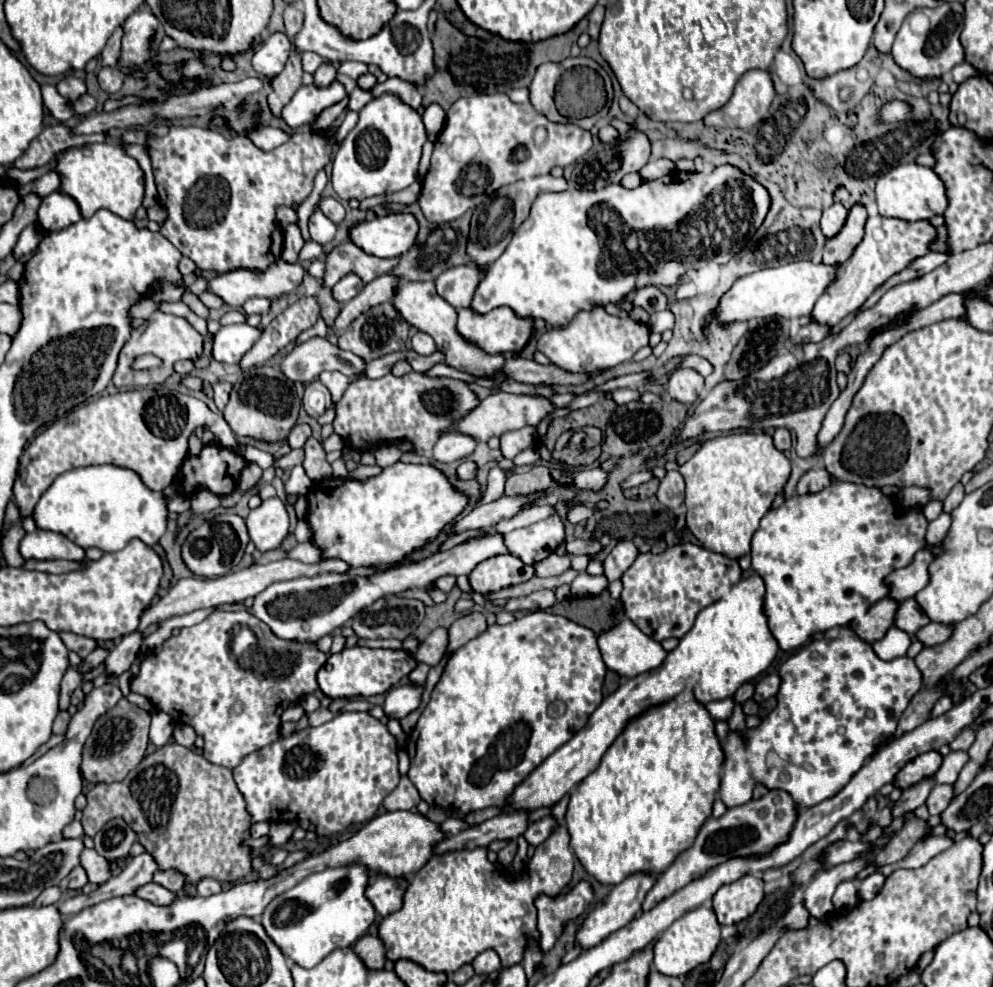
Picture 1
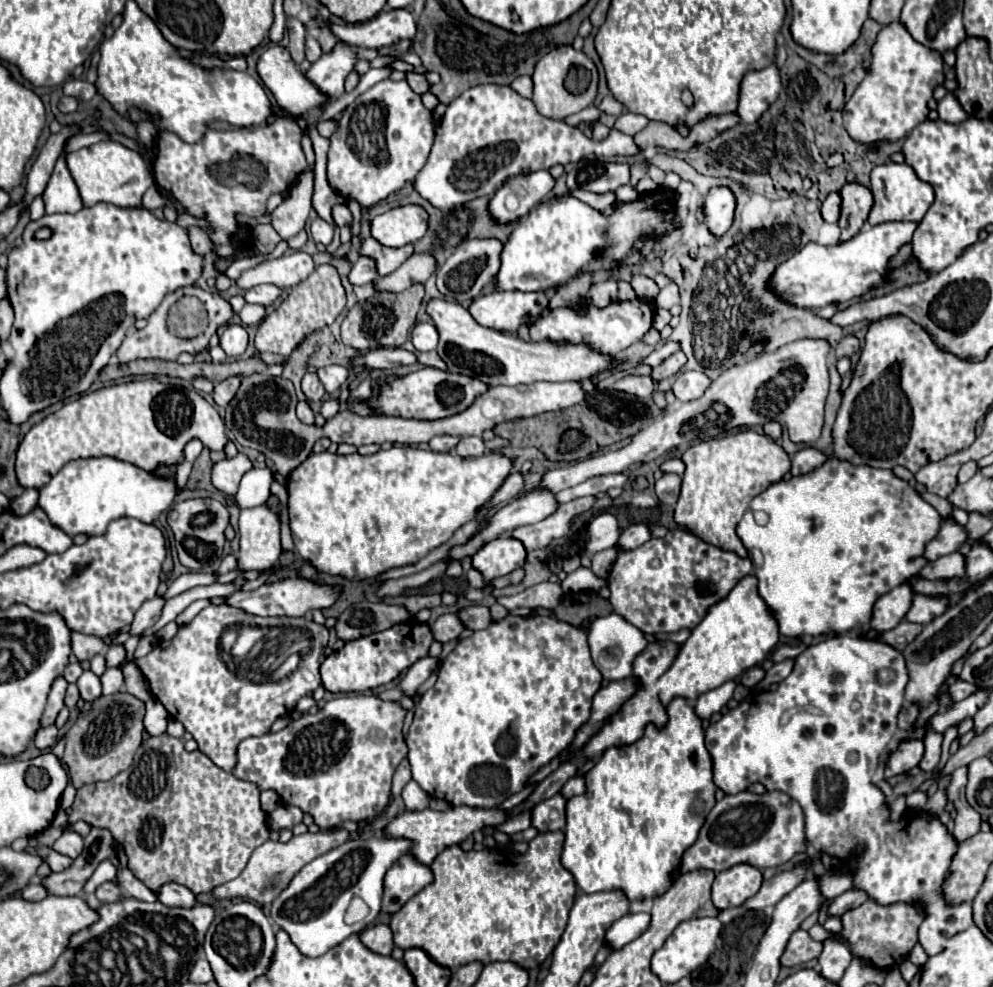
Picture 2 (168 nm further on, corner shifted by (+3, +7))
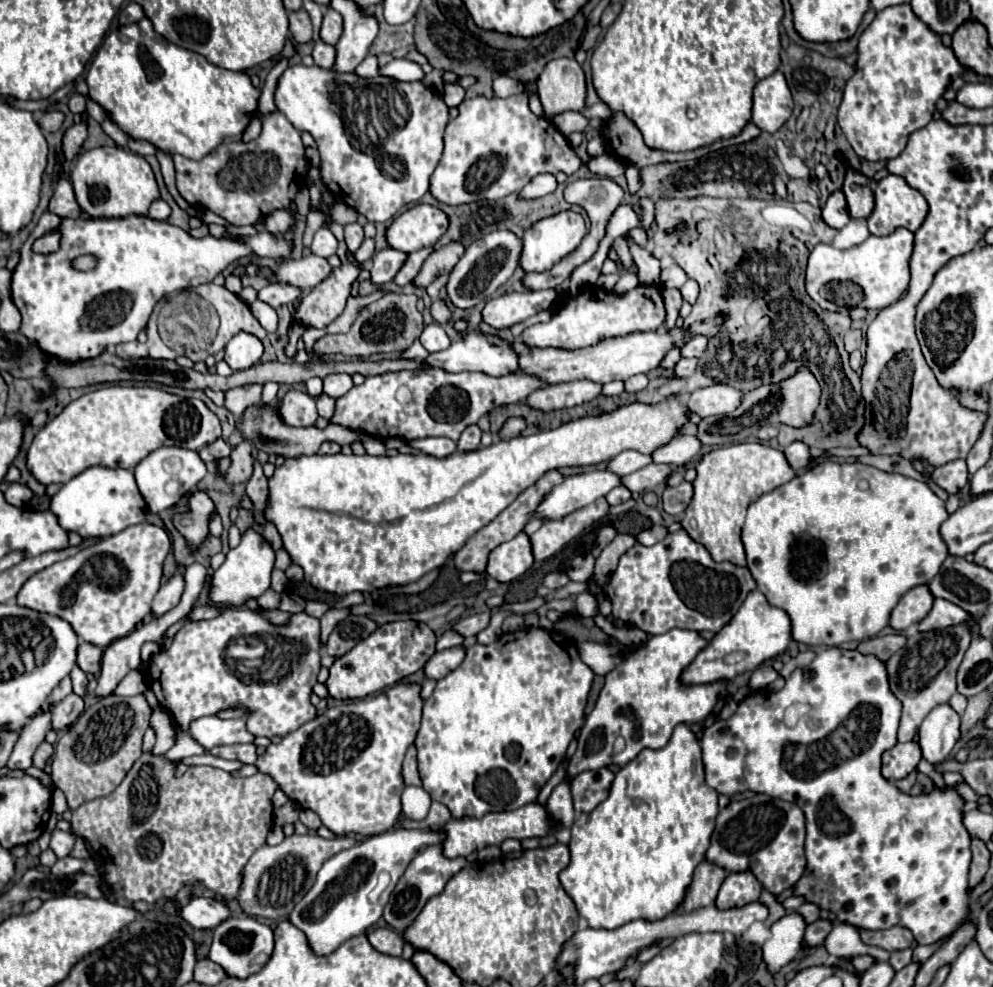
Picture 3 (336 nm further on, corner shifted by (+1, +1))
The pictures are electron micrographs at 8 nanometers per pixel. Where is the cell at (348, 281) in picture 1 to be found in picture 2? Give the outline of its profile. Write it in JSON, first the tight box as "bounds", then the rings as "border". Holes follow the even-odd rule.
{"bounds":[348,257,376,285],"border":[[[360,257],[348,273],[348,281],[352,285],[366,285],[366,283],[372,283],[374,279],[376,279],[374,261],[370,261],[370,257]]]}

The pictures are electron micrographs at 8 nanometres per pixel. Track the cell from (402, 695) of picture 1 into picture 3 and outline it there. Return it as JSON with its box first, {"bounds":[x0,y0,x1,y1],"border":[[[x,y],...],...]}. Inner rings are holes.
{"bounds":[424,645,466,681],"border":[[[462,645],[434,653],[432,659],[424,667],[426,677],[428,679],[436,679],[436,681],[442,679],[444,675],[448,675],[448,671],[456,669],[464,661],[464,657],[466,657],[466,649]]]}

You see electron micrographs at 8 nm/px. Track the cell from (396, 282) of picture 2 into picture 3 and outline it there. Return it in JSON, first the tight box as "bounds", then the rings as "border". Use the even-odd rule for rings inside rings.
{"bounds":[414,241,464,287],"border":[[[452,241],[440,249],[436,249],[424,263],[420,275],[414,279],[414,285],[418,287],[428,287],[434,279],[438,279],[444,273],[450,273],[456,263],[460,261],[460,257],[464,255],[464,245],[460,241]]]}

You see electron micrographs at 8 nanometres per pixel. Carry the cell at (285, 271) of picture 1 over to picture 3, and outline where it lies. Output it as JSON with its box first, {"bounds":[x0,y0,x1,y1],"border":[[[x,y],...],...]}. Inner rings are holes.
{"bounds":[276,255,332,293],"border":[[[306,255],[302,259],[284,259],[276,271],[276,277],[284,283],[292,283],[300,287],[304,293],[312,291],[318,283],[322,283],[332,273],[328,259]]]}

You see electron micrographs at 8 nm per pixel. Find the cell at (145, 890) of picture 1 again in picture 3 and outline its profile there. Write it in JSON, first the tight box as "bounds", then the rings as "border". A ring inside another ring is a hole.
{"bounds":[180,897,232,929],"border":[[[200,897],[200,899],[192,899],[192,903],[186,903],[180,909],[180,915],[194,929],[216,929],[222,921],[226,921],[232,915],[232,911],[224,903]]]}

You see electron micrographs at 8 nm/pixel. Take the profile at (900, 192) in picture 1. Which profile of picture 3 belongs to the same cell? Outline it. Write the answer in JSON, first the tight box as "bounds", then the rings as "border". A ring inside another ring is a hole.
{"bounds":[868,175,928,237],"border":[[[896,175],[884,177],[874,191],[874,211],[868,217],[872,235],[884,237],[898,227],[916,231],[928,215],[924,195],[904,183]]]}

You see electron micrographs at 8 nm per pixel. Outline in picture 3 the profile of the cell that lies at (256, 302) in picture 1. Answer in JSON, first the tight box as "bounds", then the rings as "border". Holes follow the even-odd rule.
{"bounds":[258,281,302,309],"border":[[[274,281],[274,283],[270,283],[270,285],[266,285],[266,287],[262,287],[258,291],[258,299],[268,303],[274,309],[278,309],[284,303],[292,303],[292,301],[300,299],[300,295],[302,295],[300,287],[294,287],[294,285],[288,285],[288,283],[280,283],[280,281]]]}

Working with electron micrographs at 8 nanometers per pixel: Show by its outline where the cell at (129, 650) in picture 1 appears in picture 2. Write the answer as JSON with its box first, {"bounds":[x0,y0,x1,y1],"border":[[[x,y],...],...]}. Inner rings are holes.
{"bounds":[130,597,164,635],"border":[[[154,597],[154,599],[146,601],[134,615],[134,621],[130,625],[130,635],[146,633],[160,619],[162,605],[164,605],[164,599],[160,599],[160,597]]]}

